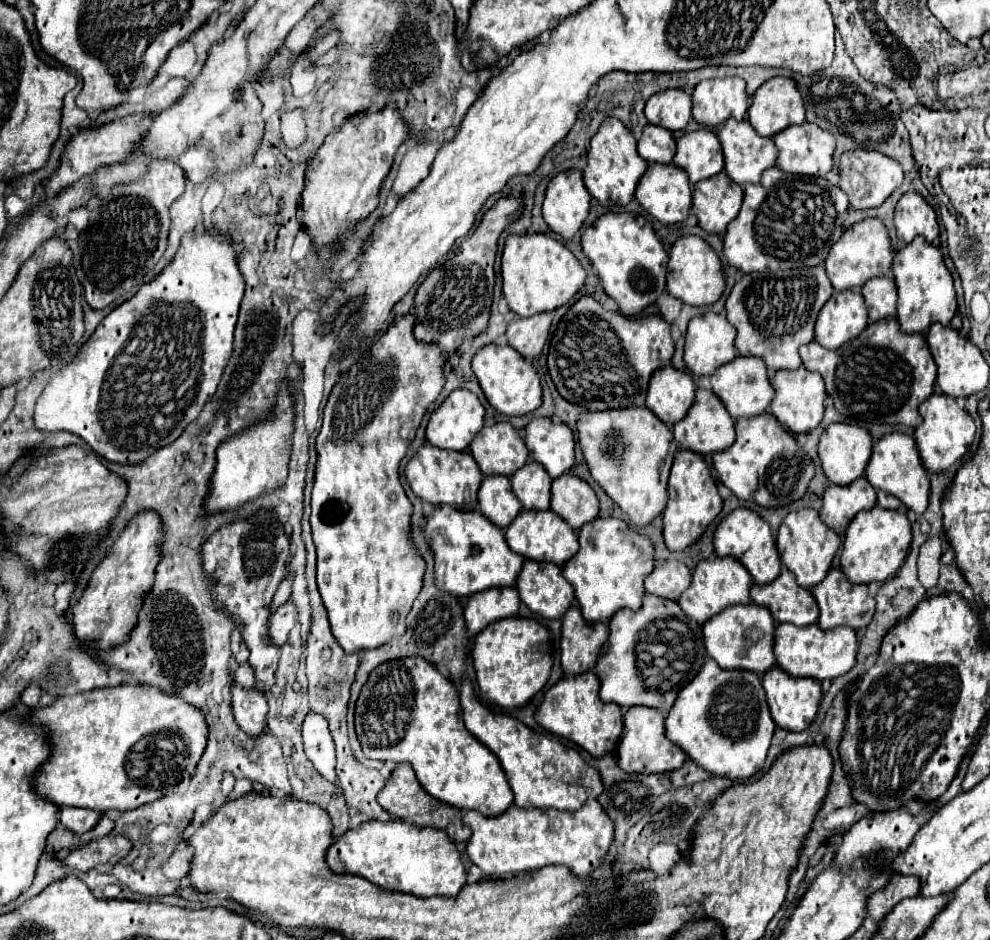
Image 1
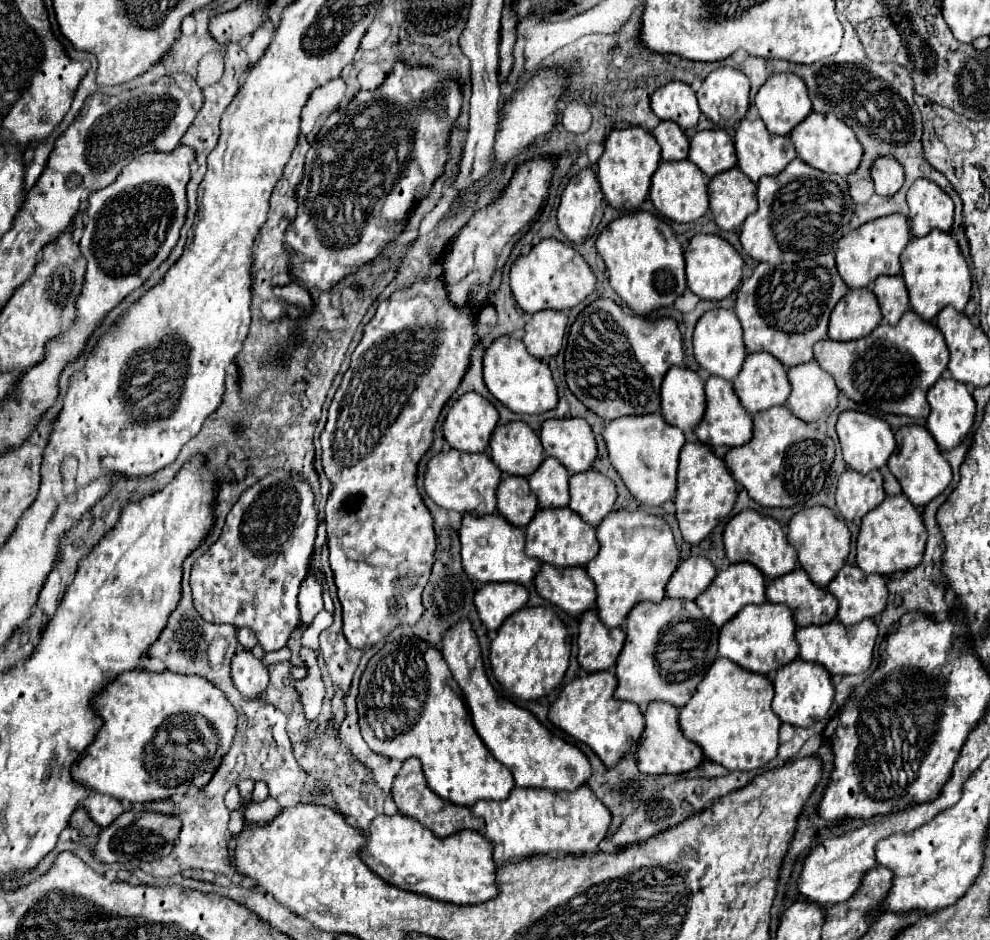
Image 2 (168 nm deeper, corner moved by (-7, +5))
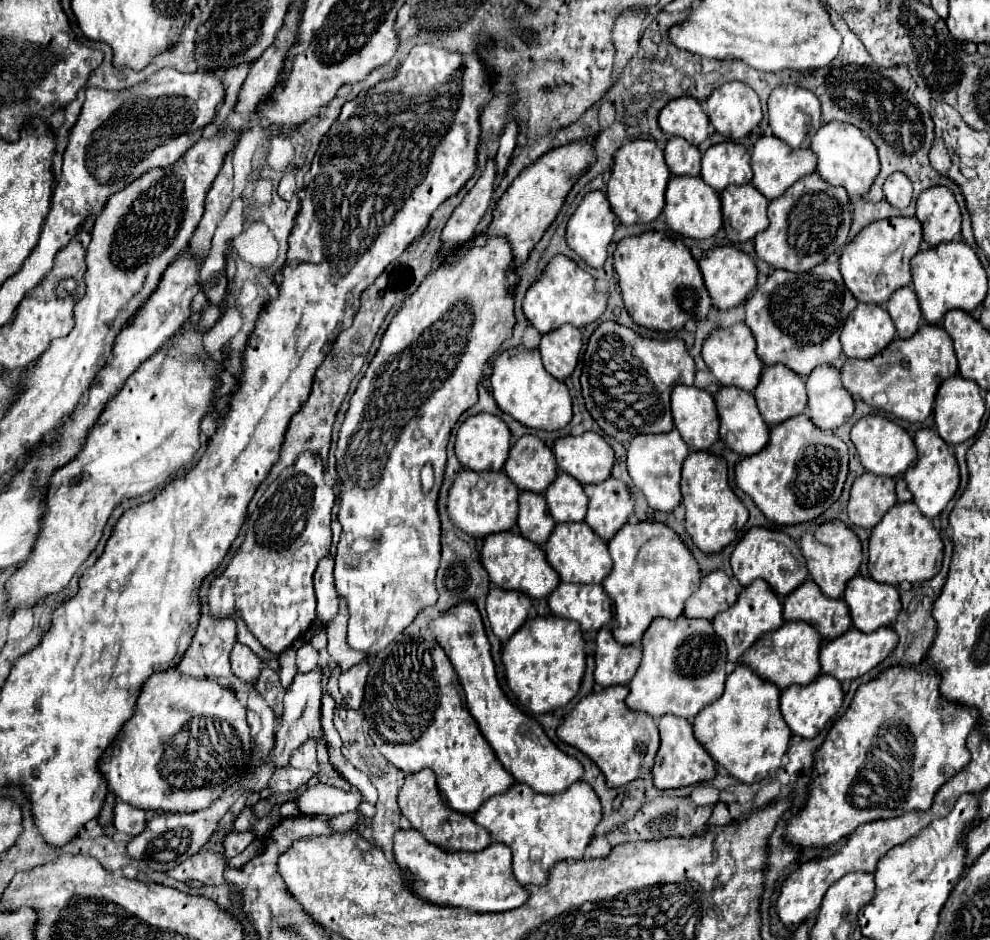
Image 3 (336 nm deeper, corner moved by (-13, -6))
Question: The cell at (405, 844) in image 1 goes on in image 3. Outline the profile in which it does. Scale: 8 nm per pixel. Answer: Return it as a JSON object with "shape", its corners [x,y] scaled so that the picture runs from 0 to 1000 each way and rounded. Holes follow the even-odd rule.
{"shape":[[[421,882],[399,888],[399,916],[415,935],[431,939],[431,959],[447,965],[474,965],[478,969],[514,969],[532,959],[532,946],[520,937],[516,927],[516,903],[508,897],[496,897],[490,905],[447,905],[433,897]]]}

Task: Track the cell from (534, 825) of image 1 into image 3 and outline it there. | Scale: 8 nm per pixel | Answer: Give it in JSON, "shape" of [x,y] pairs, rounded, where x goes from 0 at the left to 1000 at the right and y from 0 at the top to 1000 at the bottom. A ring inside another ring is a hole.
{"shape":[[[591,831],[579,833],[569,846],[544,846],[536,837],[520,833],[512,844],[492,850],[478,871],[496,886],[498,895],[516,901],[520,935],[526,941],[544,941],[553,939],[561,918],[589,912],[601,878],[607,873],[607,854],[599,837]]]}

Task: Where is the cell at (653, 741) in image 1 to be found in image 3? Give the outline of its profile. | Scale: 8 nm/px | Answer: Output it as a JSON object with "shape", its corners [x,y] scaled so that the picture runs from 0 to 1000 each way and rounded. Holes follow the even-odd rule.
{"shape":[[[672,761],[666,765],[666,780],[668,780],[668,795],[660,814],[660,833],[664,839],[684,839],[694,835],[704,835],[710,831],[718,831],[724,824],[722,810],[704,788],[700,773],[694,765]]]}

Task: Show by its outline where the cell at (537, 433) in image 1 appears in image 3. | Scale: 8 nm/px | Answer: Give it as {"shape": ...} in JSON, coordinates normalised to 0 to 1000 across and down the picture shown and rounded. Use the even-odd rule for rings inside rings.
{"shape":[[[599,459],[563,467],[559,482],[565,499],[579,505],[589,516],[611,512],[621,493],[621,482],[615,471]]]}

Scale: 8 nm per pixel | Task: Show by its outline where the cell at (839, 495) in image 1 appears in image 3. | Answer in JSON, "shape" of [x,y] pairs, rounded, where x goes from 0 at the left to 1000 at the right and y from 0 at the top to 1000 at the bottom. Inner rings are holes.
{"shape":[[[872,503],[860,518],[858,552],[862,559],[882,563],[904,535],[904,512],[900,507]]]}

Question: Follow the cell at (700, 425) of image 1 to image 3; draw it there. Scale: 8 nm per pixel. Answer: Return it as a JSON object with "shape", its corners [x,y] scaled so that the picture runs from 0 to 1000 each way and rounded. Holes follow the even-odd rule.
{"shape":[[[730,412],[724,418],[722,427],[724,427],[726,444],[728,444],[728,459],[726,459],[728,469],[732,469],[734,476],[740,478],[742,482],[746,482],[748,486],[767,482],[773,476],[773,471],[777,469],[777,454],[775,454],[775,450],[771,450],[767,435],[763,433],[761,418],[755,418],[746,412]]]}

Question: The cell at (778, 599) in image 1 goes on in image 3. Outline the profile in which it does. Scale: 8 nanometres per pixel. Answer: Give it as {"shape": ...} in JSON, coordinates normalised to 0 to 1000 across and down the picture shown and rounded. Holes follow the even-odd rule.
{"shape":[[[815,616],[791,641],[793,661],[813,661],[823,667],[833,682],[845,680],[860,667],[860,654],[852,637],[835,637],[823,618]]]}

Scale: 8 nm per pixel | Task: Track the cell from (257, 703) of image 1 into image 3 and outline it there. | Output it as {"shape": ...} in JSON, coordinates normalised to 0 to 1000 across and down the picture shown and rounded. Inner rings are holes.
{"shape":[[[239,682],[237,688],[233,690],[233,710],[241,722],[249,727],[258,727],[264,714],[264,701],[249,686]]]}

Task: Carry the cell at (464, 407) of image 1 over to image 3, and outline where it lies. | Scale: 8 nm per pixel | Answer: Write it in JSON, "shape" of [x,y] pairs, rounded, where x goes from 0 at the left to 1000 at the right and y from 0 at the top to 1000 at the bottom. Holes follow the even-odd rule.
{"shape":[[[484,439],[474,444],[464,454],[462,469],[460,469],[460,482],[464,493],[468,493],[468,497],[476,501],[506,501],[508,493],[512,490],[514,476],[516,476],[514,454],[504,444],[494,439]]]}

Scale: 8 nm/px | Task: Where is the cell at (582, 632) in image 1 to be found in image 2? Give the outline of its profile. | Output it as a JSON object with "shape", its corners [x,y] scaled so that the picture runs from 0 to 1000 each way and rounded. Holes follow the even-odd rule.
{"shape":[[[595,647],[595,651],[587,655],[583,679],[585,687],[583,702],[593,715],[615,713],[617,709],[621,709],[629,683],[631,683],[629,668],[611,668],[601,647]]]}

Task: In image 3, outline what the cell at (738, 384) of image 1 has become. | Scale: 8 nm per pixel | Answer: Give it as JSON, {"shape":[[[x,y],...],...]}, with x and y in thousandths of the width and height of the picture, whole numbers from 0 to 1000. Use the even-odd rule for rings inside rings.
{"shape":[[[791,388],[773,390],[761,420],[765,424],[771,448],[779,454],[809,441],[815,435],[811,401],[803,399],[803,395]]]}

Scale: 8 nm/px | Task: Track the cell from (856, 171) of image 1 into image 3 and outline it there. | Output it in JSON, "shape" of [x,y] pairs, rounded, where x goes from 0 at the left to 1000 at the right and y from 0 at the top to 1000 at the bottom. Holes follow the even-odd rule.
{"shape":[[[912,184],[898,186],[892,197],[892,203],[894,203],[894,212],[906,222],[914,222],[920,216],[922,199],[920,199],[920,193],[916,190],[916,186],[912,186]]]}

